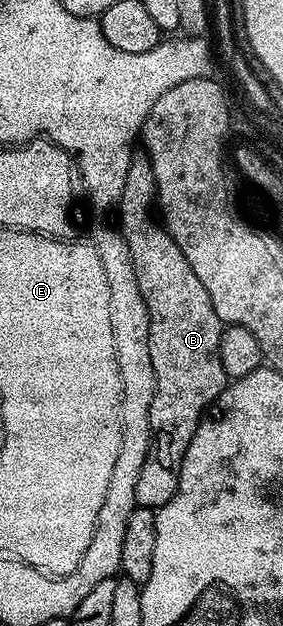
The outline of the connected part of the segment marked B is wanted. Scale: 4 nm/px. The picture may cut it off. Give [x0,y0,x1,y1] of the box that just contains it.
[116,154,228,509]

